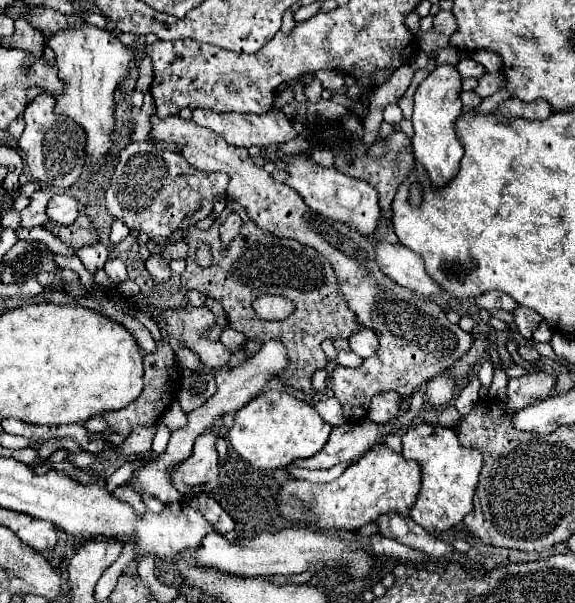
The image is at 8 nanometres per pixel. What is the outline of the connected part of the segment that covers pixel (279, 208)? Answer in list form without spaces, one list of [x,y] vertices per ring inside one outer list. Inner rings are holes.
[[[151,115],[149,123],[149,137],[153,141],[175,145],[175,149],[181,151],[187,163],[195,169],[225,171],[231,177],[227,195],[245,207],[247,215],[255,221],[257,227],[277,237],[289,237],[311,245],[333,263],[333,269],[341,279],[341,295],[347,299],[349,309],[357,315],[359,323],[375,331],[379,337],[377,355],[363,359],[363,363],[353,371],[335,367],[331,373],[331,389],[343,405],[345,421],[359,423],[361,409],[369,411],[375,393],[395,391],[401,397],[411,397],[409,393],[413,389],[425,385],[435,375],[445,373],[469,351],[473,345],[471,333],[465,333],[459,325],[451,325],[437,303],[431,299],[421,299],[405,287],[399,287],[379,269],[375,261],[375,239],[357,235],[357,231],[345,227],[345,223],[331,223],[331,219],[325,219],[317,213],[313,213],[311,219],[311,211],[301,195],[297,195],[297,191],[293,191],[289,185],[275,183],[275,179],[265,173],[265,169],[257,167],[249,159],[247,149],[229,145],[225,139],[221,139],[221,135],[197,125],[193,119],[181,119],[179,115],[173,115],[171,119],[159,119],[157,115]]]

